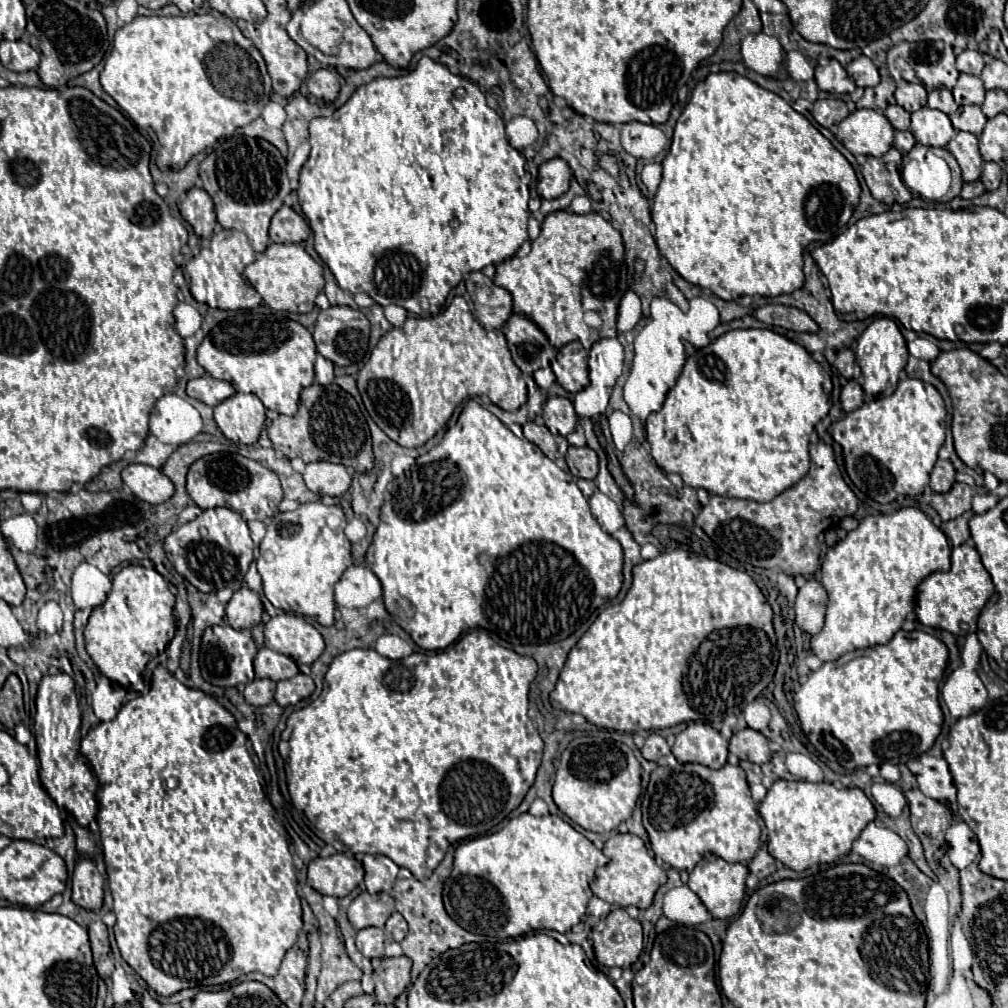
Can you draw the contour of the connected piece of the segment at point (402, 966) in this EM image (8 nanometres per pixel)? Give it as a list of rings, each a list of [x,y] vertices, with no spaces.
[[[382,958],[374,966],[376,998],[380,1004],[392,1004],[410,984],[410,958]]]

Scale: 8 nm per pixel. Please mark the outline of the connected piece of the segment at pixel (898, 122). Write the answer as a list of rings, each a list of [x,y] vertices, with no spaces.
[[[892,104],[884,110],[884,116],[890,120],[890,124],[896,128],[896,130],[908,130],[910,128],[910,114],[898,106],[898,104]]]

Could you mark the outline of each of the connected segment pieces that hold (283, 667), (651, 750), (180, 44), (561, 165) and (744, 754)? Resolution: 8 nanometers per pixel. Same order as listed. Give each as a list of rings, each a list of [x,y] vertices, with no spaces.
[[[260,648],[254,658],[254,672],[256,678],[268,678],[278,682],[296,676],[300,670],[288,656],[282,656],[270,648]]]
[[[655,732],[650,733],[646,738],[646,744],[642,746],[642,756],[646,760],[658,760],[660,756],[668,756],[670,754],[670,746],[668,742]]]
[[[193,11],[182,16],[138,14],[130,24],[116,30],[112,52],[100,72],[100,84],[128,112],[136,126],[148,132],[158,152],[158,166],[172,170],[184,168],[194,154],[256,120],[272,92],[262,54],[230,18],[217,11],[202,16]]]
[[[552,158],[540,164],[538,168],[538,194],[546,200],[558,198],[568,190],[570,184],[570,166],[562,158]]]
[[[744,728],[730,738],[730,752],[740,760],[748,760],[754,764],[766,764],[772,760],[768,738],[752,728]]]

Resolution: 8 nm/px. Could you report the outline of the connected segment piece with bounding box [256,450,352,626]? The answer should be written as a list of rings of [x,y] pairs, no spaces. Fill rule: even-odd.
[[[272,450],[272,460],[270,460],[270,470],[274,470],[282,482],[284,497],[279,505],[279,512],[270,518],[268,530],[264,540],[260,542],[260,556],[256,558],[258,562],[258,572],[264,582],[264,594],[272,602],[274,608],[282,608],[284,612],[294,612],[300,616],[308,616],[318,620],[322,626],[334,624],[334,584],[340,580],[344,570],[352,564],[352,554],[350,554],[350,540],[344,534],[346,518],[340,506],[326,506],[321,501],[320,496],[310,492],[302,480],[302,474],[298,474],[286,456],[280,456]]]

